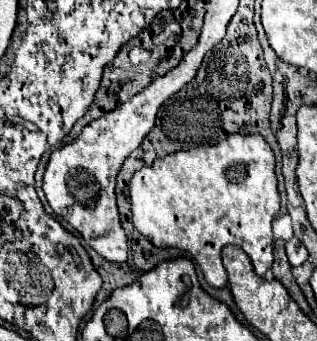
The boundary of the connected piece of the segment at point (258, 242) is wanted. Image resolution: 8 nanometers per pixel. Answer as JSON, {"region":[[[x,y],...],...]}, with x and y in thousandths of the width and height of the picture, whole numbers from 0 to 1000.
{"region":[[[722,396],[710,413],[666,431],[615,431],[539,449],[495,466],[483,484],[438,496],[407,537],[413,642],[438,683],[451,683],[489,724],[546,724],[590,736],[634,783],[647,824],[672,842],[716,830],[716,801],[697,771],[697,730],[710,718],[760,724],[817,812],[861,771],[861,683],[855,648],[880,625],[880,560],[868,519],[868,466],[855,431],[823,396]]]}

